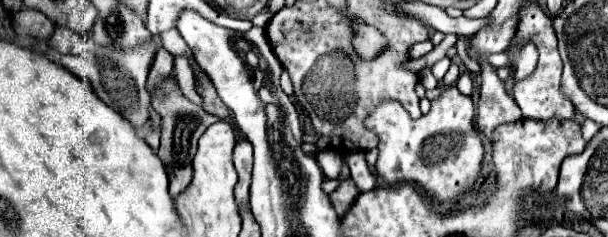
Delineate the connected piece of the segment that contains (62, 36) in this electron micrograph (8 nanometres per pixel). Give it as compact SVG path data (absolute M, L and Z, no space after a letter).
M56 28L52 38L48 40L48 44L58 54L70 54L76 40L82 40L82 36L78 32L72 32L68 28Z

